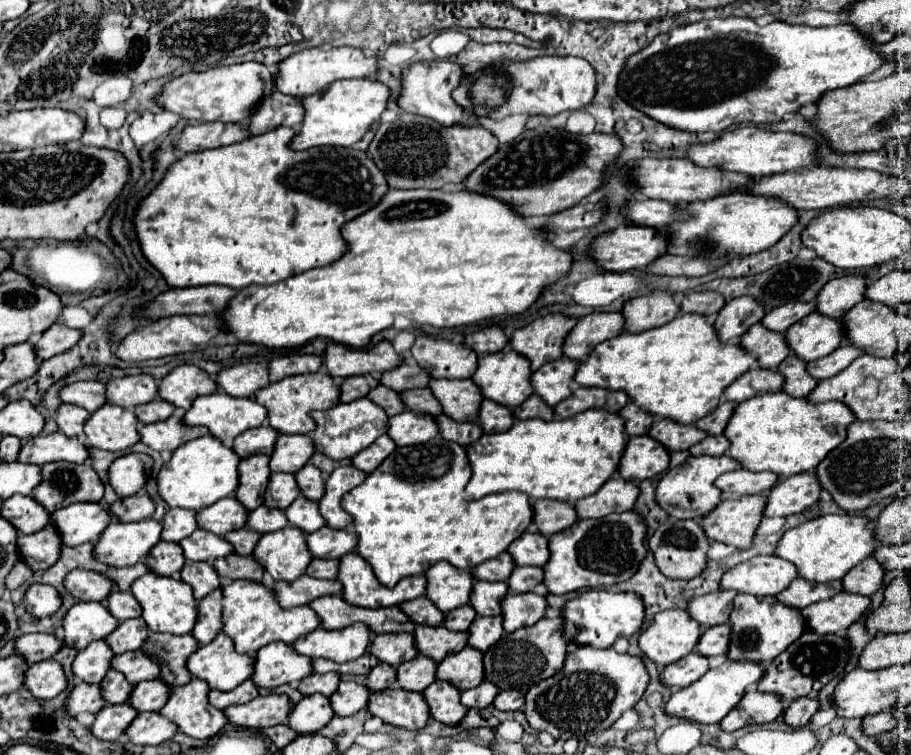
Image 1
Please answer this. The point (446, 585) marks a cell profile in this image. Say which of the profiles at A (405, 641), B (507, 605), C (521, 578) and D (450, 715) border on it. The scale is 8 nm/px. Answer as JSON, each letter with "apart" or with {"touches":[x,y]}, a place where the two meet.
{"A":"apart","B":"apart","C":"apart","D":"apart"}

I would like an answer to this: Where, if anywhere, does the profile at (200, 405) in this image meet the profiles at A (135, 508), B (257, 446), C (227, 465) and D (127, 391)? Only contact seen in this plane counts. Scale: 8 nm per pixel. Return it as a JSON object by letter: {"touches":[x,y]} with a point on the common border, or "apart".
{"A":"apart","B":{"touches":[245,430]},"C":{"touches":[219,440]},"D":"apart"}

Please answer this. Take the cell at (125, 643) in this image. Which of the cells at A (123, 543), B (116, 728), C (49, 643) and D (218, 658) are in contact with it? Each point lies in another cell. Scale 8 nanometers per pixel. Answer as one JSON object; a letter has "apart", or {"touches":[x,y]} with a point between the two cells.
{"A":"apart","B":"apart","C":"apart","D":"apart"}

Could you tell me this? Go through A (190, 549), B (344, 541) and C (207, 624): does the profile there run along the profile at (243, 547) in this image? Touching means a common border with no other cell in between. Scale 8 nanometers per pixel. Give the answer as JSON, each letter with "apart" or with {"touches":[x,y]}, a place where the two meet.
{"A":{"touches":[229,543]},"B":"apart","C":"apart"}

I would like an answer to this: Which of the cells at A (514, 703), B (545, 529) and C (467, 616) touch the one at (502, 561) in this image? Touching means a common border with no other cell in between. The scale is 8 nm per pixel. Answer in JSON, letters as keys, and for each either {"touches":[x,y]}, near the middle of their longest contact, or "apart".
{"A":"apart","B":"apart","C":"apart"}

